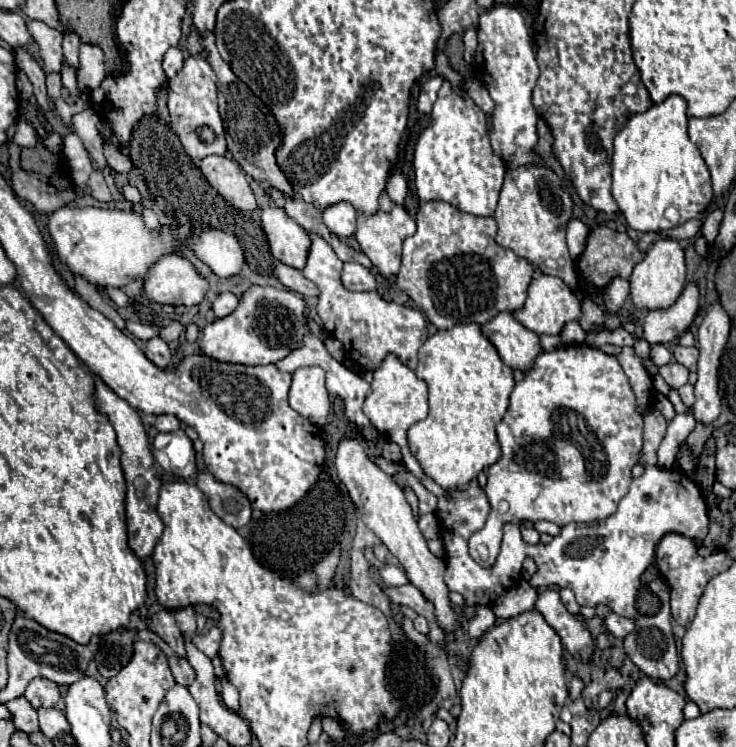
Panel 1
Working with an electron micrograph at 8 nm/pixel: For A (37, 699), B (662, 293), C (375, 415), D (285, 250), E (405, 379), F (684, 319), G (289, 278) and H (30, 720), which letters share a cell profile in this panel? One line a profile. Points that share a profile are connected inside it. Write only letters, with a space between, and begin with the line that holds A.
A
B
C E
D
F
G
H

